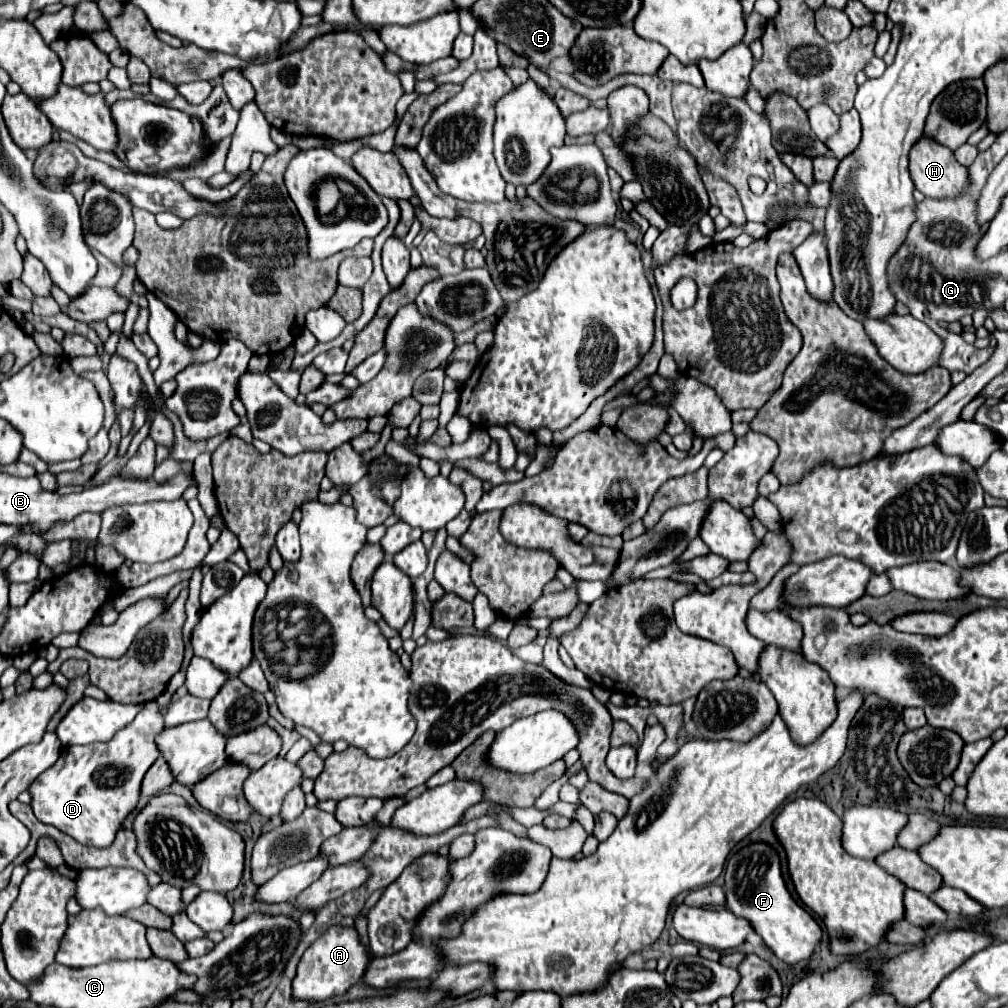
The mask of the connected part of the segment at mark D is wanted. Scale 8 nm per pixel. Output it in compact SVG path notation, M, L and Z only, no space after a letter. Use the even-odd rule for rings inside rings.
M156 700L144 704L132 725L116 733L108 743L64 747L58 761L42 771L28 787L34 815L48 825L62 829L76 841L92 847L108 847L124 817L136 807L140 781L160 755L156 737L164 729L164 715Z

